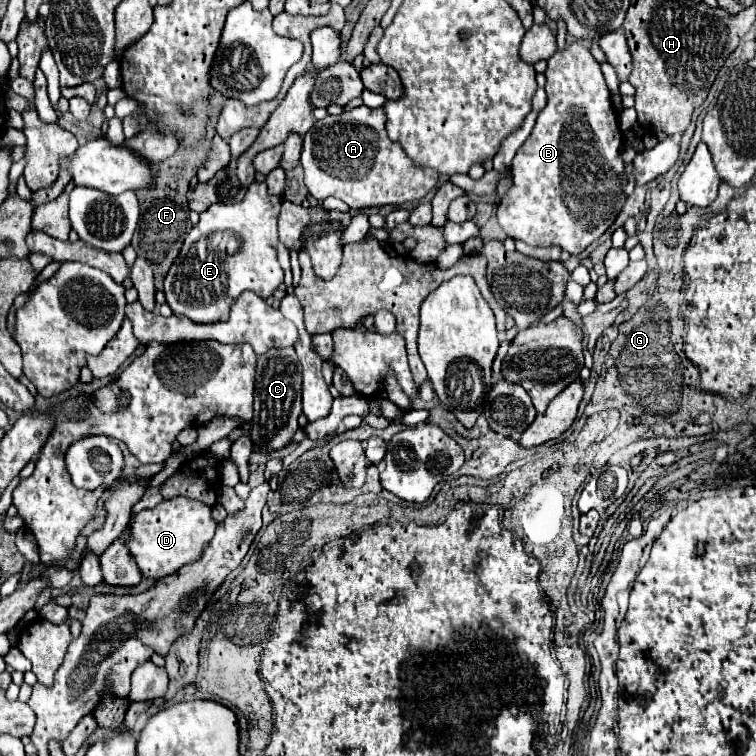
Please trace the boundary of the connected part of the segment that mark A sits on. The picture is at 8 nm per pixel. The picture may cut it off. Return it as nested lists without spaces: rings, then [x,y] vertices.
[[[354,108],[340,116],[326,116],[304,134],[304,148],[300,164],[304,168],[304,184],[316,200],[336,196],[350,208],[372,206],[400,206],[404,202],[424,198],[438,182],[432,168],[414,166],[396,142],[386,134],[386,114],[382,108]]]

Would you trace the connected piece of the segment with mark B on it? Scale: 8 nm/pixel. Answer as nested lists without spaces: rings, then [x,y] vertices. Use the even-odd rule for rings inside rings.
[[[578,42],[568,44],[548,60],[546,94],[546,108],[538,114],[532,134],[512,160],[510,174],[514,186],[498,206],[498,224],[508,236],[530,246],[556,244],[570,254],[580,254],[608,230],[624,206],[626,174],[620,158],[622,130],[618,124],[618,114],[612,108],[610,90],[602,76],[600,64],[592,58],[590,50]]]

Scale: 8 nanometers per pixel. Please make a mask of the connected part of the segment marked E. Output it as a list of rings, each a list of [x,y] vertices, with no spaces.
[[[254,182],[244,200],[236,204],[212,204],[206,212],[200,214],[200,222],[190,230],[184,240],[182,252],[174,260],[166,280],[164,280],[164,294],[166,302],[174,314],[186,316],[196,324],[210,324],[210,322],[224,322],[228,320],[228,310],[232,302],[244,292],[250,290],[260,298],[268,298],[284,280],[284,270],[278,262],[278,230],[276,220],[282,206],[284,196],[272,196],[266,192],[264,182]]]

